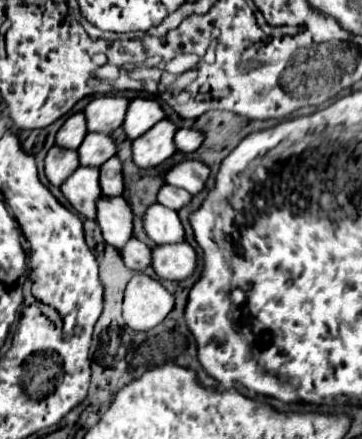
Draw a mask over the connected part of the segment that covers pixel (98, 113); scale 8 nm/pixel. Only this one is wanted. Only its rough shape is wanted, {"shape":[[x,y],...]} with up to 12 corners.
{"shape":[[95,95],[83,111],[87,129],[121,127],[127,99]]}

